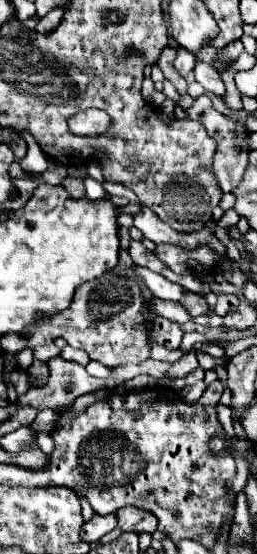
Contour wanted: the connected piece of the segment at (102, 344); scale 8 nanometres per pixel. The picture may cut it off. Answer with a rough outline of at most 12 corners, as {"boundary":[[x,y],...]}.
{"boundary":[[103,273],[41,325],[107,367],[149,357],[137,281]]}

